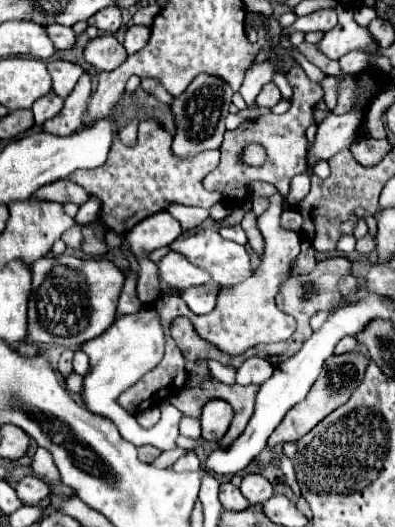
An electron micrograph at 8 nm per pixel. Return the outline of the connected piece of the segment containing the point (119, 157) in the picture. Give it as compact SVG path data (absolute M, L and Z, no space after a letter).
M148 119L140 121L138 125L138 141L134 147L124 145L118 135L112 141L108 159L102 167L90 171L74 171L68 179L76 185L82 185L88 195L98 197L102 201L100 209L100 225L102 227L84 227L82 229L82 245L80 249L90 255L98 257L108 253L106 245L106 231L114 231L118 235L126 235L134 225L138 225L148 215L164 211L172 203L178 205L196 205L210 209L212 205L222 201L222 195L216 191L206 191L202 181L204 177L216 169L220 161L220 151L204 151L190 159L178 159L172 155L172 133L168 133L158 121Z

